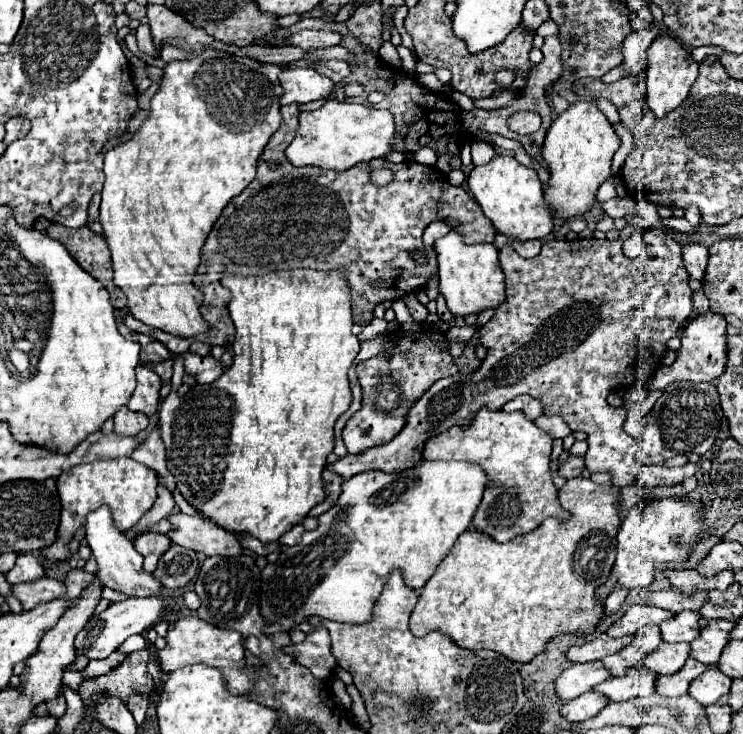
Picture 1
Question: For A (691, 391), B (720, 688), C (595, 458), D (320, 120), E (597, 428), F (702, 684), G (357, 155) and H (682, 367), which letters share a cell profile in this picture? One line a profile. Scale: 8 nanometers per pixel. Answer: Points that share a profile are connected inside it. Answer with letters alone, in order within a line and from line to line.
A
B F
C E
D G
H

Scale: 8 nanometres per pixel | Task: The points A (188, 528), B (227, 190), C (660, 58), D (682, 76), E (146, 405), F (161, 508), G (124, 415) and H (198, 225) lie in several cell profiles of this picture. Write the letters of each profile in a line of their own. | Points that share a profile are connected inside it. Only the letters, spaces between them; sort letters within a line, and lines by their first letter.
A
B H
C D
E
F
G

